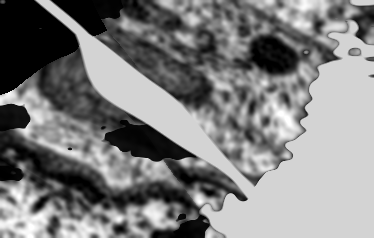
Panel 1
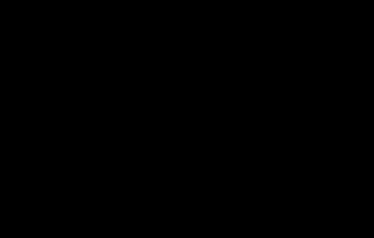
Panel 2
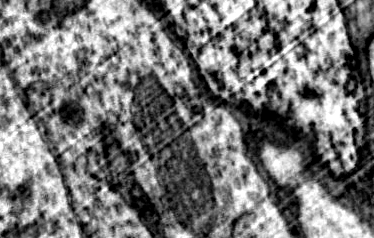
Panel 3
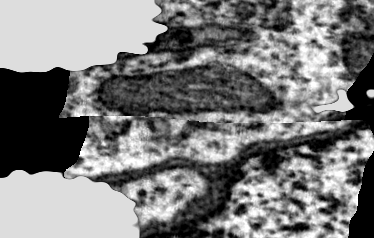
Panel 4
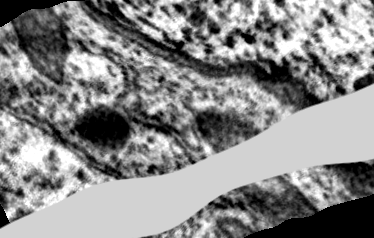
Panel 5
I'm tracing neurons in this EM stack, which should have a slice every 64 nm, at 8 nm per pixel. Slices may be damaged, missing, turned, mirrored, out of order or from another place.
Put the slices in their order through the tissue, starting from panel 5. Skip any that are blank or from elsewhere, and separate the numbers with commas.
5, 1, 3, 4

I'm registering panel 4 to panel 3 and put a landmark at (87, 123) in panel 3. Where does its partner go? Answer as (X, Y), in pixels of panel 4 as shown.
(231, 21)

